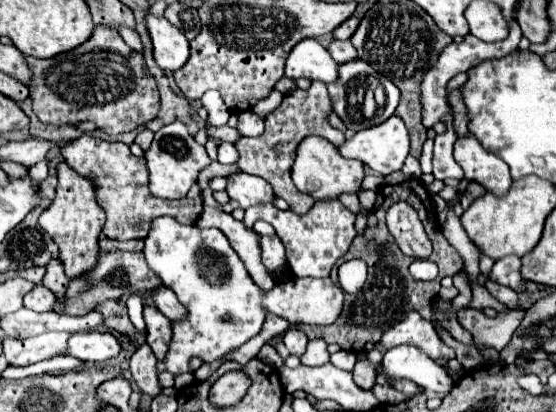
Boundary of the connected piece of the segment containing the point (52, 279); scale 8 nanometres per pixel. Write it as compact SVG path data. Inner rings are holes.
M53 259L47 265L47 271L45 271L45 277L43 277L41 283L45 283L45 287L49 287L55 293L57 299L65 293L67 277L65 277L65 271L63 271L63 263L59 259Z

